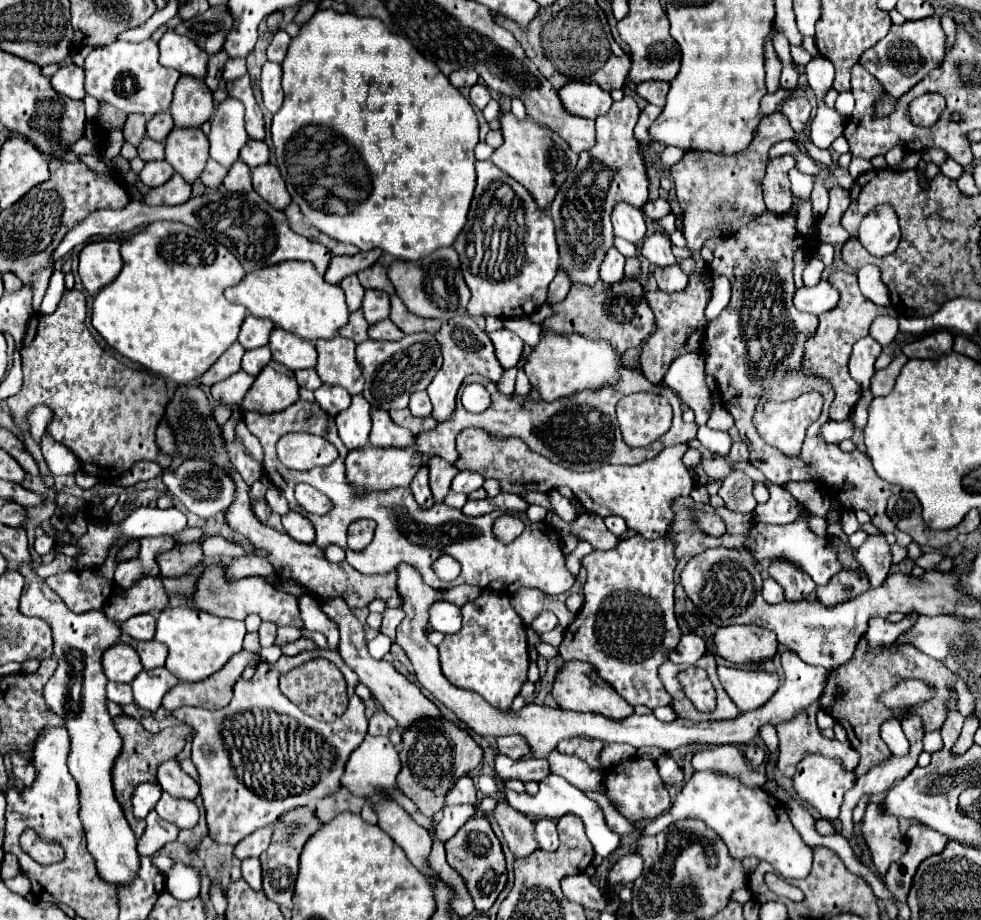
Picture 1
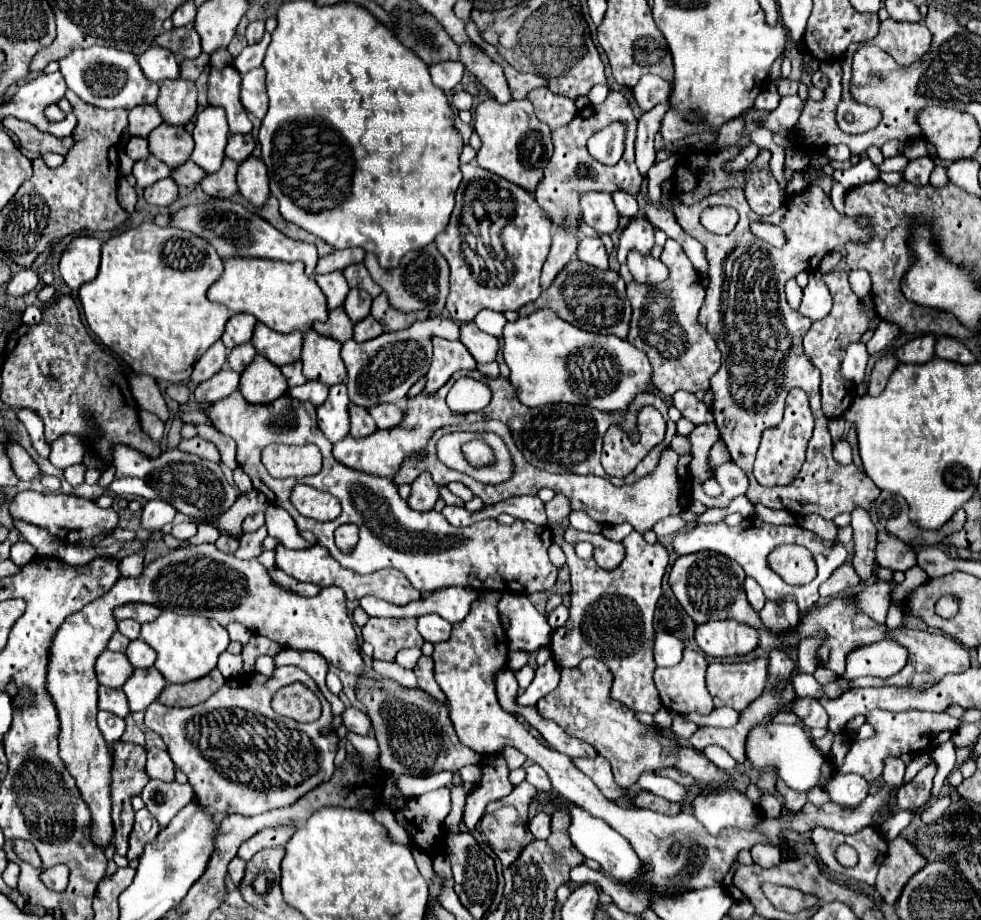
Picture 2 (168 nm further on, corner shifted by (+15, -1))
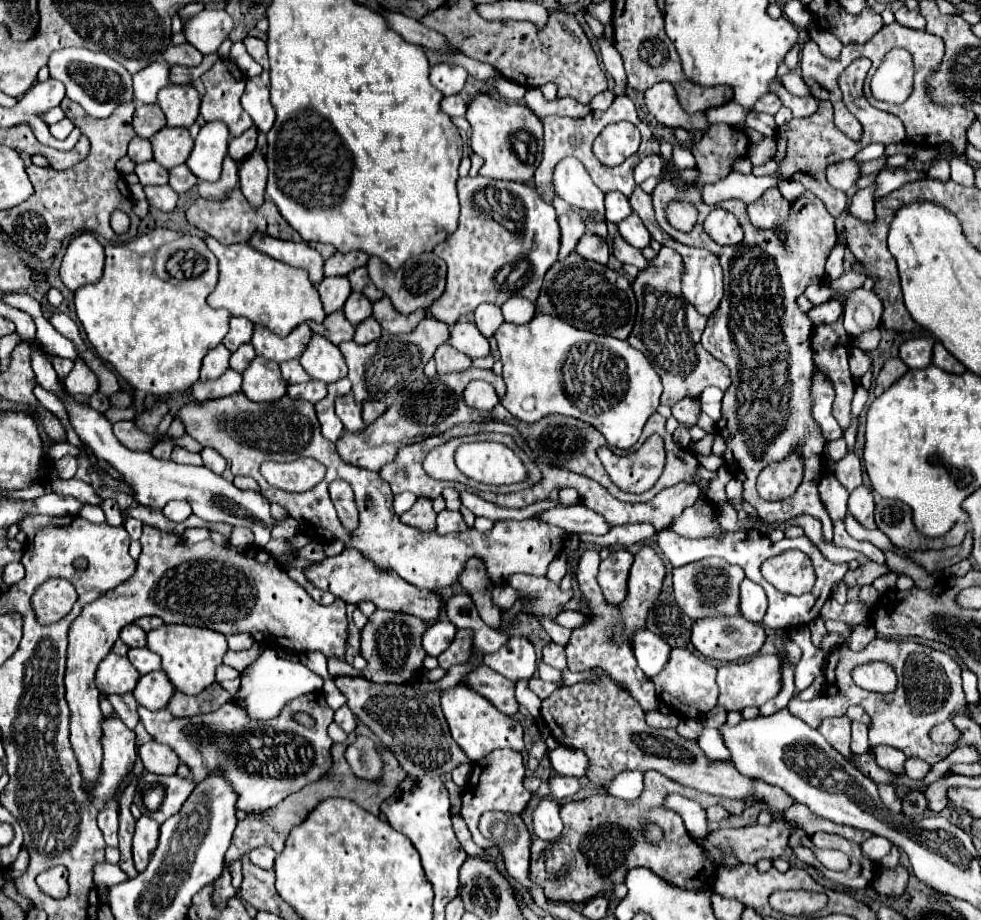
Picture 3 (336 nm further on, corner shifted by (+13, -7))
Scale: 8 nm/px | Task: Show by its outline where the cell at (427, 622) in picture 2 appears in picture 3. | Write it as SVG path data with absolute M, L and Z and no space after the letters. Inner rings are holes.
M443 619L435 621L431 627L427 627L427 631L423 635L423 649L427 651L427 655L437 657L453 643L455 633L457 633L457 629L451 621L443 621Z

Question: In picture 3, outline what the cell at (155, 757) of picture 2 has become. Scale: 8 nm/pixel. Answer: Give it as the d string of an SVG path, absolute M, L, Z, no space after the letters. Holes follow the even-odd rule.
M149 741L145 745L139 747L139 757L143 761L143 767L151 773L159 773L159 775L171 775L177 771L179 765L179 757L177 753L163 743L157 741Z

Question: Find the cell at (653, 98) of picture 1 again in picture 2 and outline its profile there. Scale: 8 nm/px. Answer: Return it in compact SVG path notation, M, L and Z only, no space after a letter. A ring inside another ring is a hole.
M645 75L633 87L633 97L643 111L649 111L657 103L665 103L669 99L669 81L657 75Z

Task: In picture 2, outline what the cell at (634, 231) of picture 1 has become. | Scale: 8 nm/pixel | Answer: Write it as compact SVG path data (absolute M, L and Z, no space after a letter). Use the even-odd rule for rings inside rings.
M585 193L581 195L583 219L589 227L597 229L601 235L611 235L619 227L619 211L609 193Z

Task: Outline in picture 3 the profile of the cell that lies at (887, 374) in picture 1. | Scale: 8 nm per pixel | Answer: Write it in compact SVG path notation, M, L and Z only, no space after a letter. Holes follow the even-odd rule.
M889 359L889 361L883 365L883 369L881 369L879 377L877 377L875 397L879 397L885 389L889 389L889 387L891 387L899 377L903 377L907 371L909 371L909 367L907 367L901 359Z

